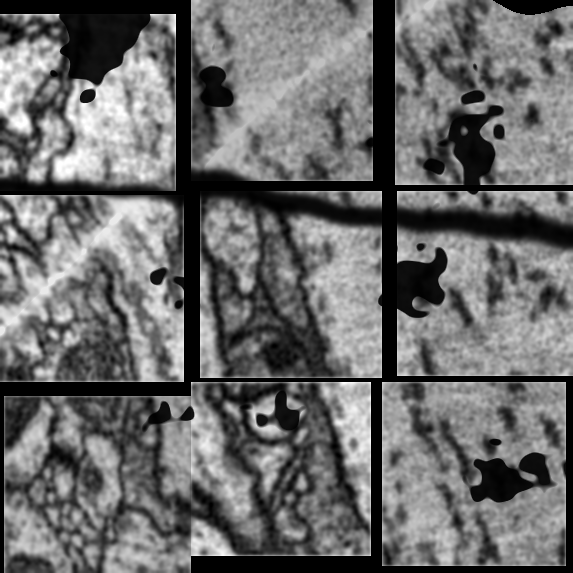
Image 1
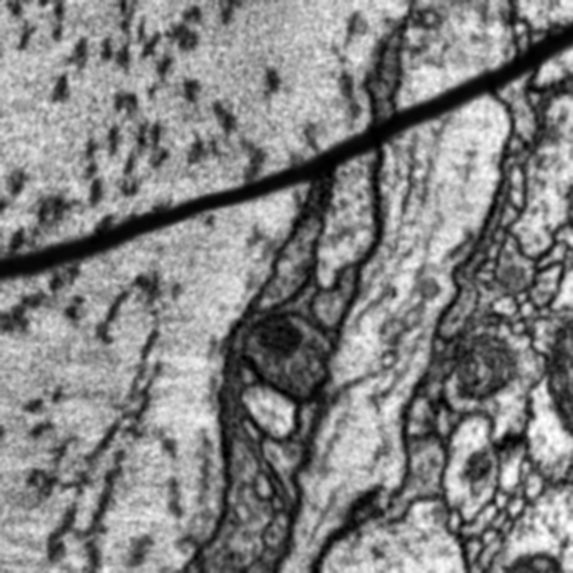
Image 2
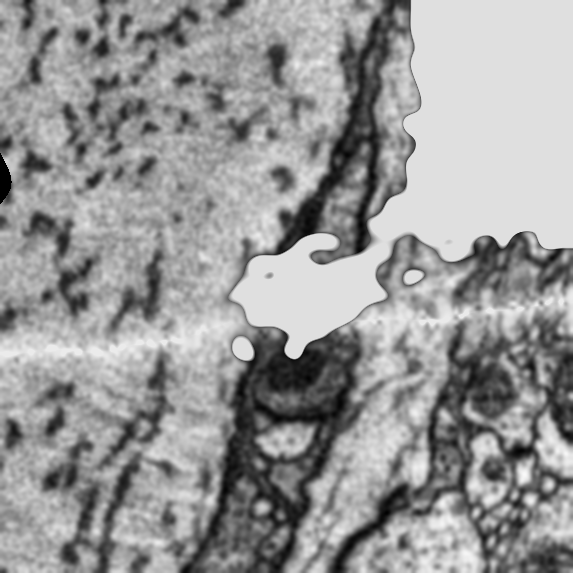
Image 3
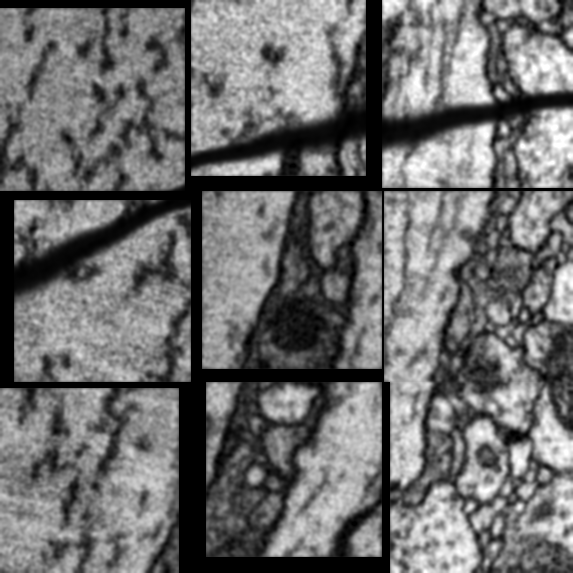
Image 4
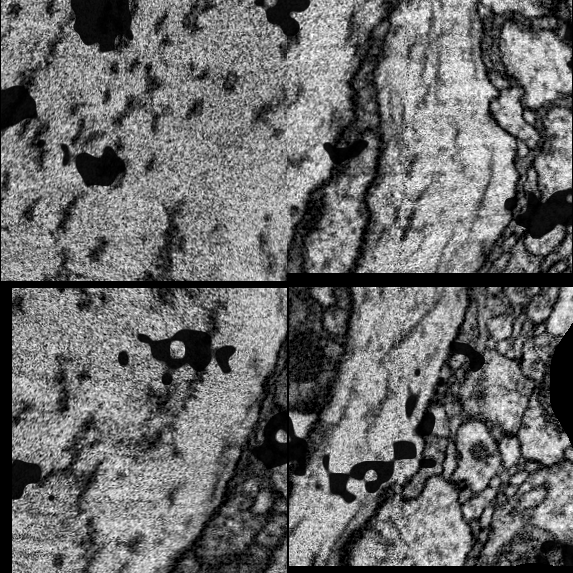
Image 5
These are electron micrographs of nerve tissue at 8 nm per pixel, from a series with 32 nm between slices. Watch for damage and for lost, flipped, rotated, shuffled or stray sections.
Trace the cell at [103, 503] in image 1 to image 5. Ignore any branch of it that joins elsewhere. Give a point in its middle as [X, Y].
[478, 453]

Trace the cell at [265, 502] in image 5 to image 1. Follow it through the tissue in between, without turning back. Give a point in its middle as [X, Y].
[301, 484]

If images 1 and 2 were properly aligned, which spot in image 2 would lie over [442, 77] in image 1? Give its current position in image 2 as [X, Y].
[144, 66]

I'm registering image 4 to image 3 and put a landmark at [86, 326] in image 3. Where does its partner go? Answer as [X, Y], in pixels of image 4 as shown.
[90, 298]

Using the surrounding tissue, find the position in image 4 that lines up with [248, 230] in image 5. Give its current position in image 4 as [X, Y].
[248, 195]

